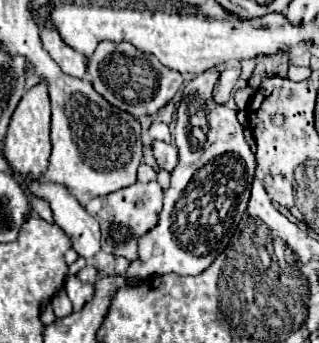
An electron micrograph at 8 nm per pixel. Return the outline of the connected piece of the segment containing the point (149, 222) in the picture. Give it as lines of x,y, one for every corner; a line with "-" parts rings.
156,181
150,183
132,183
132,187
124,187
120,191
108,193
104,197
96,197
86,205
86,211
98,219
102,229
102,251
112,255
122,255
128,261
136,259
138,253
138,237
152,229
158,223
158,213
162,209
164,191

